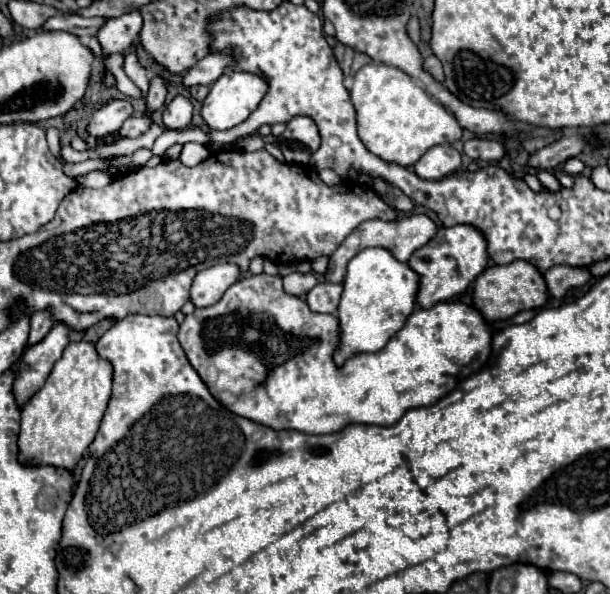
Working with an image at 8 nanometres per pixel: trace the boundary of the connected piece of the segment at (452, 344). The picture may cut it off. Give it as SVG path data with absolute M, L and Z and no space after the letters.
M266 273L262 275L244 275L240 277L232 287L228 287L228 291L224 293L224 297L210 305L210 307L202 307L202 309L194 309L192 315L186 315L184 323L180 325L178 331L178 341L190 361L190 365L196 369L196 373L200 375L200 379L206 383L206 387L210 389L210 393L214 395L214 399L224 405L228 411L246 417L254 423L266 425L270 429L294 429L300 433L314 433L314 435L322 435L322 433L338 433L342 431L346 425L352 423L368 423L368 425L394 425L408 409L414 407L426 407L426 405L434 405L436 401L440 401L442 397L446 397L464 377L472 375L474 371L478 371L482 365L486 365L488 357L490 357L490 341L492 341L492 331L486 325L484 317L470 305L464 303L456 303L456 301L446 301L446 303L436 303L430 309L416 309L402 331L398 331L384 349L376 351L376 353L356 353L350 359L346 359L342 365L334 363L334 351L340 345L340 323L336 315L322 315L322 313L314 313L310 311L308 303L296 295L290 295L282 289L282 277L270 277Z

